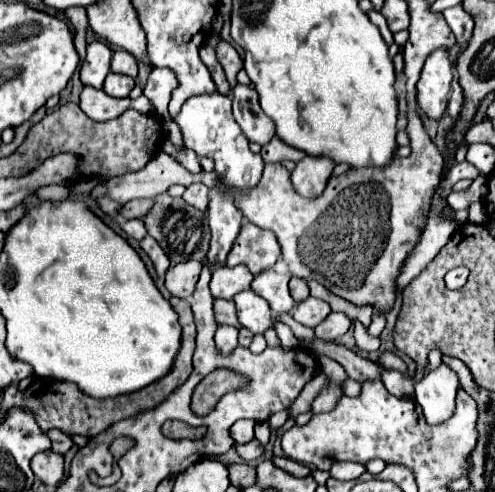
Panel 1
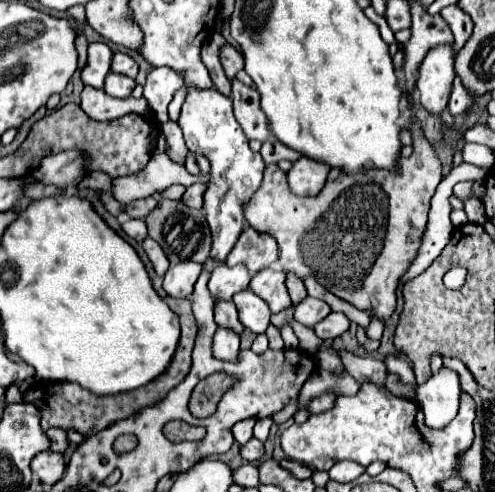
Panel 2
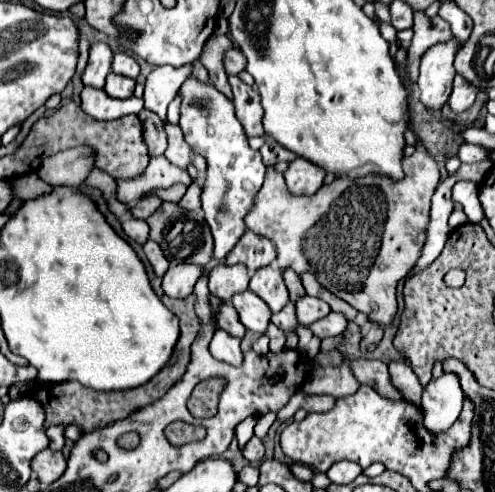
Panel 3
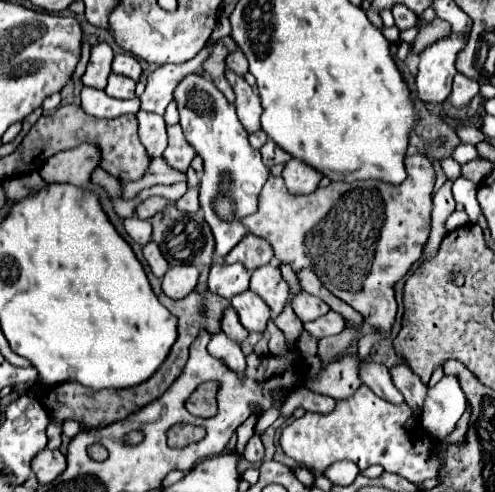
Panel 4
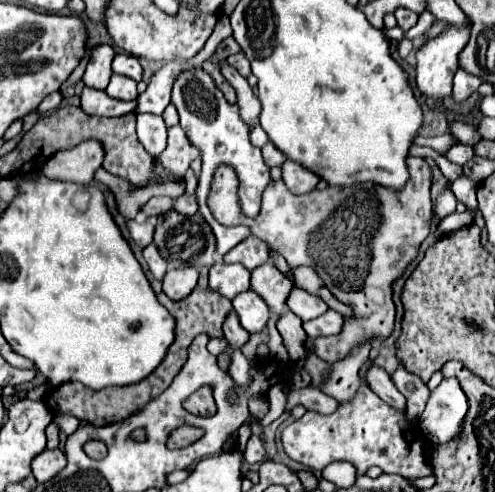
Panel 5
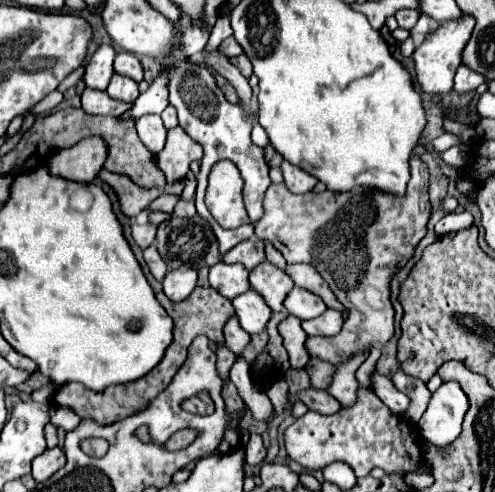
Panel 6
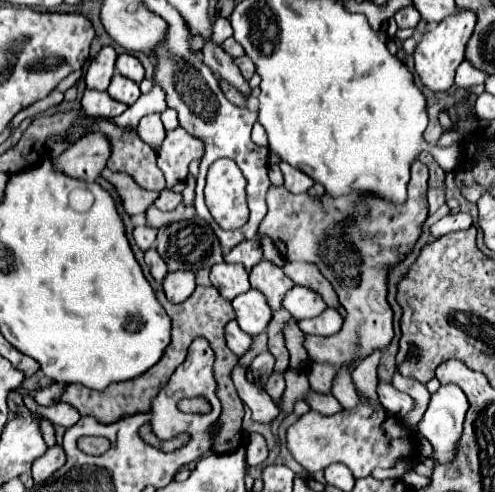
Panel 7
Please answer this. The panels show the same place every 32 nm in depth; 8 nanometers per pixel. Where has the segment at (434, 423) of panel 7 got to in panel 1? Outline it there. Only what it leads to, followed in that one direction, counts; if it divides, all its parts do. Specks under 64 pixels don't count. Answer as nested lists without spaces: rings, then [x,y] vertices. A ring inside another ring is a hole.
[[[448,366],[430,370],[422,382],[414,384],[416,402],[422,406],[426,422],[432,426],[444,424],[454,416],[456,394],[458,394],[458,376]]]

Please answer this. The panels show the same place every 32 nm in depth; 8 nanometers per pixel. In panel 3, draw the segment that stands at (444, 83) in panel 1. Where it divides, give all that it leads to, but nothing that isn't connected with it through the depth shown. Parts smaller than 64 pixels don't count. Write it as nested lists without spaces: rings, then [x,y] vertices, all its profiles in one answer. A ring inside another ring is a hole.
[[[456,38],[434,44],[420,58],[420,76],[416,80],[420,88],[420,102],[428,108],[442,108],[452,92],[452,80],[456,76],[454,56],[460,50]]]

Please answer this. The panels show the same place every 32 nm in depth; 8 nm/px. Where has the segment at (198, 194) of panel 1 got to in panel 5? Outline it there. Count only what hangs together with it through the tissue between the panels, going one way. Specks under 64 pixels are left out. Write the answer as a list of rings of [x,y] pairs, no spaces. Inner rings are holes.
[[[180,196],[176,202],[176,212],[182,216],[194,216],[196,214],[196,196]]]

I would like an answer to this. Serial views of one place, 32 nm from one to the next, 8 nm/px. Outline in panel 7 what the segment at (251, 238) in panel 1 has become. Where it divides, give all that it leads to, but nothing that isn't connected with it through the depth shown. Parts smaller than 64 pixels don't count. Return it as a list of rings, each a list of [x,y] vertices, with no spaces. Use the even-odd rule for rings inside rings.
[[[252,238],[252,240],[244,240],[244,244],[238,244],[236,248],[232,248],[232,250],[224,256],[224,262],[242,264],[246,270],[250,270],[250,268],[256,266],[262,258],[264,258],[264,256],[262,256],[260,240],[258,240],[258,238]]]

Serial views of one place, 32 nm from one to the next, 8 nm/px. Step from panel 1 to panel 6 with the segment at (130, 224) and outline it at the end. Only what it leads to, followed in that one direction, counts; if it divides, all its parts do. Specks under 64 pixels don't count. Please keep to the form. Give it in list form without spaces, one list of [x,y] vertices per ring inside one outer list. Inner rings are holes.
[[[132,224],[132,238],[142,250],[146,250],[156,238],[156,228],[152,224],[144,224],[144,226]]]

